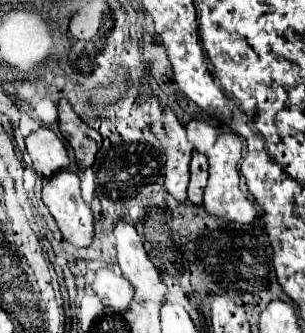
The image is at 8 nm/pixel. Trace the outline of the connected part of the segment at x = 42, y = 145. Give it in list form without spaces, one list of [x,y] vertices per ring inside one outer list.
[[[40,128],[26,138],[26,148],[32,156],[34,168],[40,176],[52,176],[54,172],[68,168],[66,146],[52,130]]]

